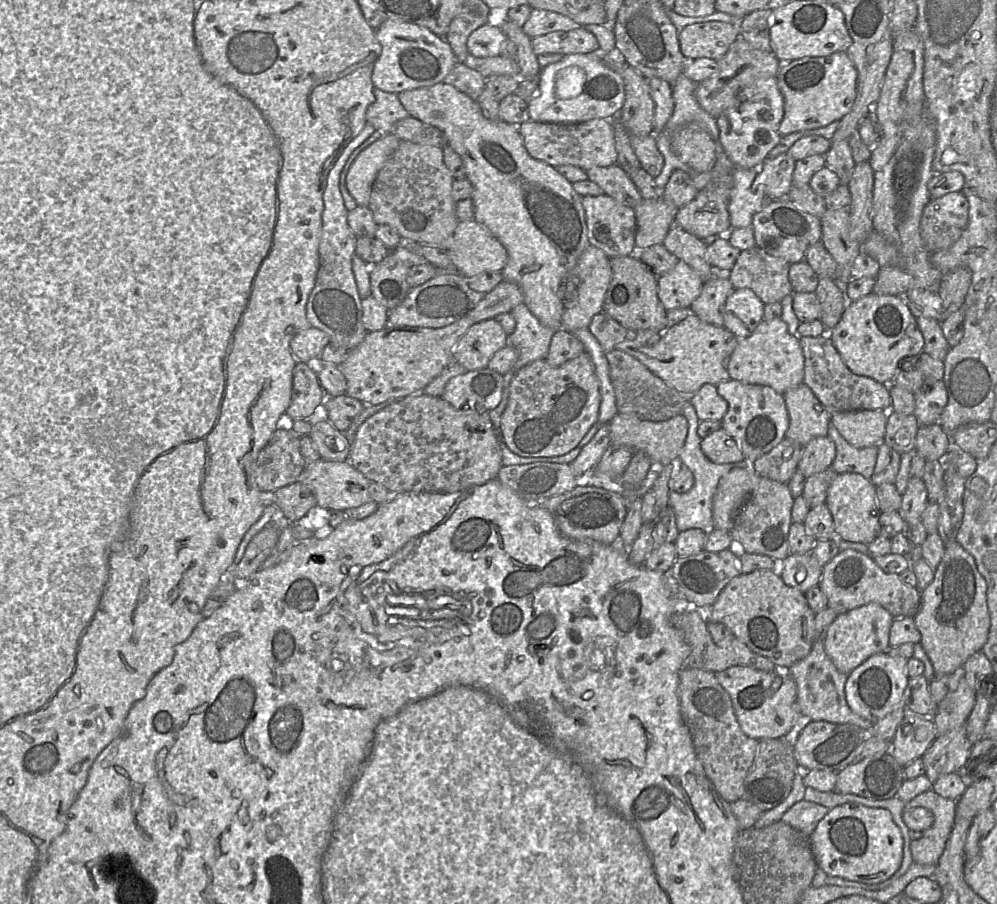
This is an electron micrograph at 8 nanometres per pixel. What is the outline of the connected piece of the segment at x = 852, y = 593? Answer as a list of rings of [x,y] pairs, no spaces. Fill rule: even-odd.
[[[854,549],[840,550],[823,566],[820,587],[827,597],[828,607],[842,614],[869,603],[877,603],[896,618],[913,617],[921,607],[921,591],[899,577],[899,574],[884,572],[868,553]]]

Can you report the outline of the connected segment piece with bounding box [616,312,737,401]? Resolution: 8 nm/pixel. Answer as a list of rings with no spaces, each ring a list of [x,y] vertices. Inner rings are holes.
[[[691,312],[683,321],[662,332],[659,342],[653,346],[642,346],[627,338],[618,343],[616,349],[642,362],[654,375],[690,401],[704,384],[718,385],[730,379],[727,364],[736,344],[736,336],[724,326],[704,322]]]

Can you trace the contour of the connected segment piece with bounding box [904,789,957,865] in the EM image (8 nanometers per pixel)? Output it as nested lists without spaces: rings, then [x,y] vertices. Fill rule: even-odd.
[[[932,789],[905,803],[905,810],[923,807],[932,812],[934,822],[920,838],[911,840],[913,861],[922,865],[936,865],[954,826],[957,800],[945,798]]]

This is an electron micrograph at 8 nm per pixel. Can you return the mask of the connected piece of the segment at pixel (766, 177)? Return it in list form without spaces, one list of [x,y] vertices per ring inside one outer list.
[[[782,153],[763,162],[763,170],[756,177],[756,184],[764,185],[764,191],[774,200],[788,197],[793,187],[795,162],[789,154]]]

